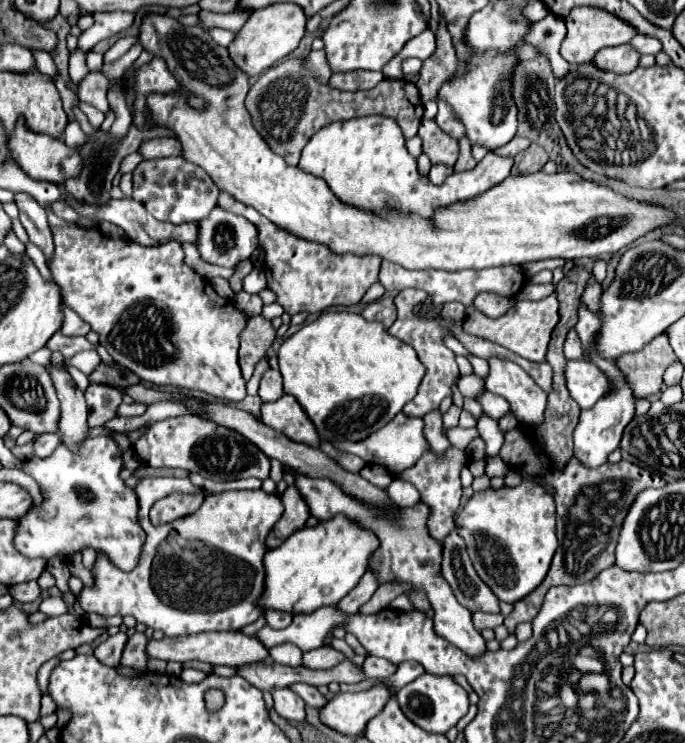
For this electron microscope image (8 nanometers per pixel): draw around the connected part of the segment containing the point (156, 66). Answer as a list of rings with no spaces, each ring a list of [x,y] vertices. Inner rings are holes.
[[[152,59],[148,65],[140,67],[136,71],[136,101],[134,101],[134,123],[140,129],[148,129],[148,121],[144,117],[144,107],[146,107],[146,95],[148,93],[172,93],[180,89],[178,81],[170,75],[162,59]]]

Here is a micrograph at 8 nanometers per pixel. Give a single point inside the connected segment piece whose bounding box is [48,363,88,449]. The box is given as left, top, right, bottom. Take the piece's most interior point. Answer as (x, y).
(73, 426)

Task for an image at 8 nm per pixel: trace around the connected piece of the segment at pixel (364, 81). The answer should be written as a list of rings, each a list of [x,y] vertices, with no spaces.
[[[350,71],[348,75],[332,75],[330,85],[342,91],[372,89],[384,79],[382,71]]]

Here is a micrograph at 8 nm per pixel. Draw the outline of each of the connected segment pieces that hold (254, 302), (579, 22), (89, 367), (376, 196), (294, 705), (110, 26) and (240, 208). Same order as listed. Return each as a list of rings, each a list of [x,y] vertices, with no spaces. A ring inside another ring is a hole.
[[[238,291],[234,295],[234,303],[236,303],[238,309],[248,311],[248,313],[254,313],[254,315],[258,315],[262,311],[262,299],[258,295],[250,295],[246,291]]]
[[[576,7],[570,11],[570,15],[564,19],[566,21],[566,37],[564,37],[564,43],[562,43],[562,57],[570,63],[570,65],[576,65],[576,63],[588,63],[594,53],[602,47],[616,47],[616,45],[624,45],[624,43],[630,43],[632,37],[636,35],[636,29],[632,25],[628,25],[626,21],[610,15],[608,11],[602,11],[602,9],[596,9],[596,7]]]
[[[94,349],[92,351],[82,351],[82,353],[78,353],[78,355],[74,355],[72,359],[66,361],[66,365],[78,367],[84,375],[90,375],[100,363],[102,363],[102,359],[100,359],[100,355]]]
[[[372,115],[322,127],[304,147],[298,167],[306,173],[322,177],[334,195],[344,203],[364,209],[380,209],[384,203],[390,203],[402,211],[416,211],[422,217],[430,217],[436,205],[440,207],[476,197],[506,179],[512,169],[512,157],[500,157],[490,151],[474,171],[454,173],[444,181],[444,185],[436,187],[428,177],[418,173],[416,159],[408,153],[404,135],[396,121]]]
[[[284,687],[284,689],[274,689],[272,695],[274,695],[274,709],[278,711],[280,717],[284,717],[290,723],[305,722],[305,703],[296,693]]]
[[[112,11],[112,13],[94,13],[94,25],[88,31],[82,31],[78,37],[78,51],[88,53],[96,43],[108,39],[124,29],[128,29],[134,21],[134,13]]]
[[[222,193],[218,199],[220,207],[230,209],[238,215],[250,219],[260,231],[260,247],[264,249],[264,271],[268,279],[268,289],[276,293],[276,303],[284,307],[286,313],[294,315],[300,311],[320,313],[334,305],[356,305],[362,295],[378,281],[380,259],[378,257],[356,257],[356,255],[332,255],[324,245],[296,239],[288,231],[276,227],[272,221],[258,215],[252,207],[246,207]],[[332,263],[332,269],[330,269]]]

